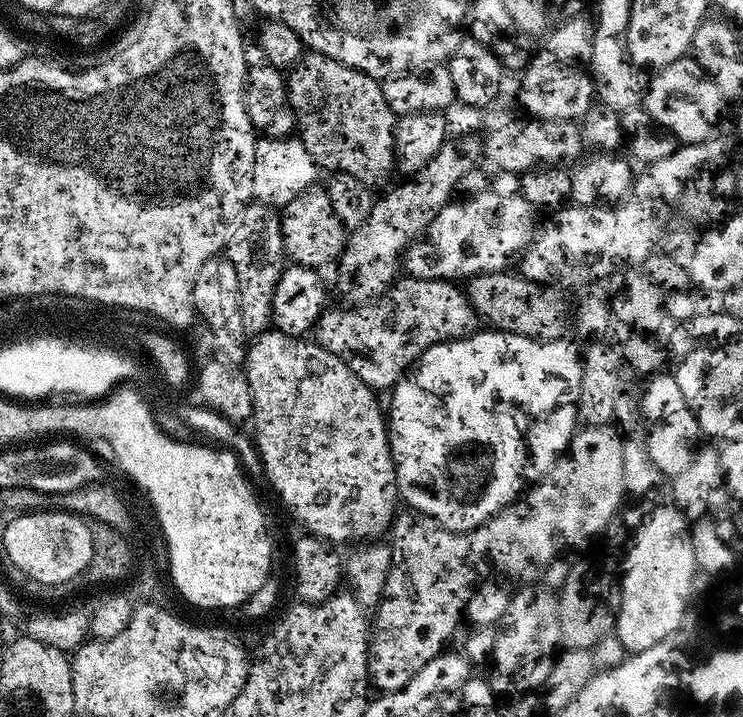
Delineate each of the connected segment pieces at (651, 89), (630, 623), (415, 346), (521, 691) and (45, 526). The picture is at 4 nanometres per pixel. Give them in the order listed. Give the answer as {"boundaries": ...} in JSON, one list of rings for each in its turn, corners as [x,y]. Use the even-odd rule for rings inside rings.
{"boundaries":[[[[681,58],[652,73],[642,107],[655,124],[662,125],[680,144],[701,144],[717,135],[722,120],[720,111],[726,107],[726,101],[696,60]]],[[[664,498],[661,504],[650,505],[641,514],[636,528],[634,524],[631,529],[630,543],[624,554],[624,568],[622,564],[620,572],[620,611],[616,614],[614,635],[620,639],[622,646],[628,648],[629,653],[645,652],[650,650],[650,646],[658,646],[663,640],[672,640],[675,632],[686,624],[688,601],[692,598],[694,585],[698,580],[689,520],[670,498]]],[[[410,275],[397,279],[388,291],[383,292],[370,304],[339,307],[329,307],[320,315],[320,321],[314,329],[315,343],[342,358],[342,362],[346,362],[346,366],[350,366],[350,370],[354,370],[354,374],[358,374],[358,378],[362,378],[362,382],[366,382],[374,390],[395,388],[405,373],[420,359],[420,355],[430,350],[430,346],[471,336],[482,324],[474,306],[468,301],[467,291],[459,283],[451,280],[414,278]]],[[[523,585],[511,595],[499,628],[495,631],[488,681],[498,696],[515,698],[527,695],[540,687],[549,677],[553,662],[560,648],[557,593],[545,585]]],[[[41,510],[17,515],[4,528],[4,556],[22,574],[43,584],[75,580],[92,557],[92,529],[79,515],[63,510]]]]}

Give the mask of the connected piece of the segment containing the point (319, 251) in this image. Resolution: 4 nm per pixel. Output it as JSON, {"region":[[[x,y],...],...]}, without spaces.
{"region":[[[323,183],[311,184],[309,188],[295,196],[290,203],[283,205],[280,212],[280,225],[282,226],[284,255],[291,263],[324,270],[327,264],[335,265],[340,255],[344,253],[346,229],[342,222],[338,222],[338,214],[334,212],[330,194]]]}

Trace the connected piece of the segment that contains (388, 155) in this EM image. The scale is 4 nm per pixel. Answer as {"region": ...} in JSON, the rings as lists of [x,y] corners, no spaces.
{"region":[[[320,52],[305,55],[286,79],[290,106],[296,112],[298,139],[306,146],[306,154],[314,158],[317,169],[325,168],[328,174],[351,174],[373,190],[387,189],[393,183],[392,172],[397,171],[398,117],[386,106],[381,81]]]}

